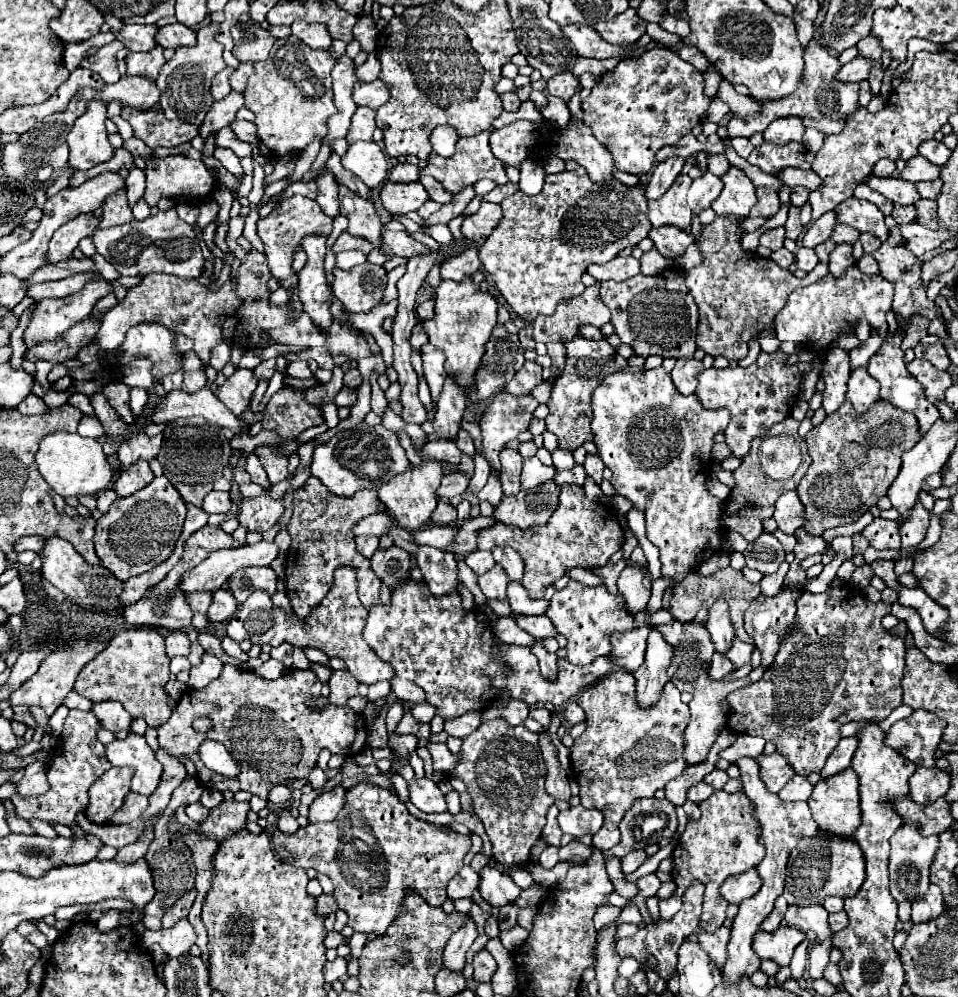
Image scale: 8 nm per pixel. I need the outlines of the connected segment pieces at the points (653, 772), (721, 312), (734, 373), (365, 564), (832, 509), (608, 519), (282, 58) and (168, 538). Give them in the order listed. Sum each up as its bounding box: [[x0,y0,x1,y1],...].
[[571,671,689,851],[685,215,829,359],[695,349,803,457],[285,477,385,619],[797,399,919,535],[477,485,625,599],[245,35,337,155],[93,475,185,579]]

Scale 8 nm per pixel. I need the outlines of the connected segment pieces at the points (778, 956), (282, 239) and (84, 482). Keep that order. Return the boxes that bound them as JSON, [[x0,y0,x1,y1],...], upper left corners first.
[[753,927,805,967],[257,195,333,313],[35,431,113,497]]

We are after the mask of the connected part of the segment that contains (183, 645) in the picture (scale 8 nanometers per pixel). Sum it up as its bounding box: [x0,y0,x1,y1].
[165,631,191,657]

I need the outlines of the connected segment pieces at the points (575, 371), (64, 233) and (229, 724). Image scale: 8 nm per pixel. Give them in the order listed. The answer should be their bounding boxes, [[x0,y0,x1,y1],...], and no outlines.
[[545,337,627,451],[47,213,101,263],[157,665,367,799]]

